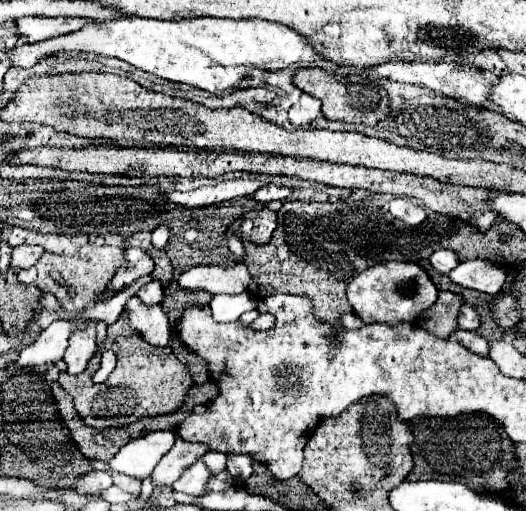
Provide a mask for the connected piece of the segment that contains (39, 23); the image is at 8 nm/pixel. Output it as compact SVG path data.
M22 17L16 21L16 33L26 37L28 43L36 43L36 41L44 41L44 39L52 39L64 33L78 31L86 23L88 19L80 19L80 17L54 17L54 19Z

